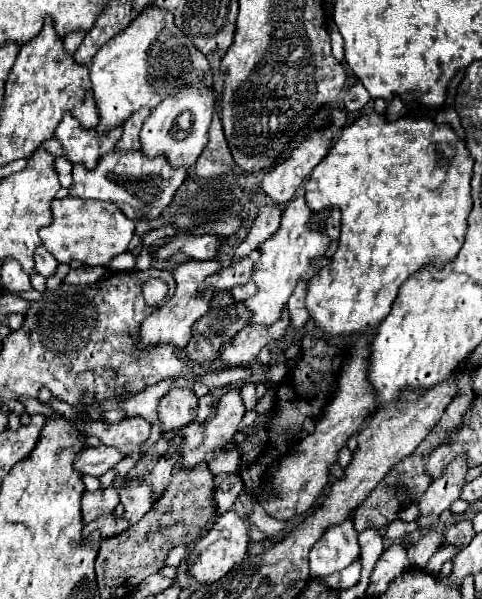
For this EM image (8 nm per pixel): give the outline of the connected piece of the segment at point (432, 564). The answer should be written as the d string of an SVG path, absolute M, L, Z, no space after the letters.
M449 544L445 548L438 549L437 552L429 559L425 570L429 574L438 577L438 574L443 563L452 560L451 558L455 555L455 553L456 546L453 546L452 544Z

